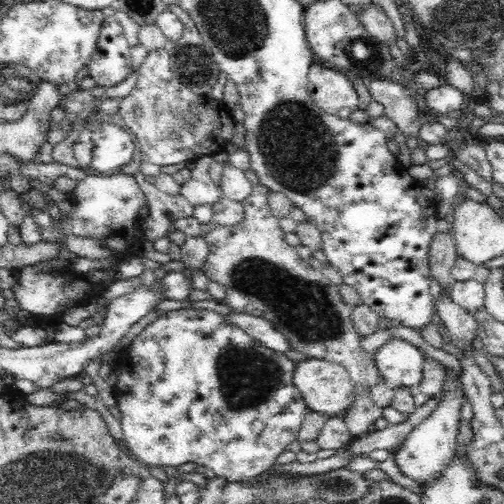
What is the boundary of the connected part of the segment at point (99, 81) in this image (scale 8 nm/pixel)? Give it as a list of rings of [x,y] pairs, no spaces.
[[[114,15],[105,16],[96,50],[87,62],[89,77],[95,86],[114,88],[133,72],[130,45]]]

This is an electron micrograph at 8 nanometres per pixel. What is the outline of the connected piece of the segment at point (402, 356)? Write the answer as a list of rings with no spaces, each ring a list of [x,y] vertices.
[[[392,337],[375,351],[373,357],[381,376],[380,382],[388,388],[417,389],[422,382],[426,359],[410,342]]]

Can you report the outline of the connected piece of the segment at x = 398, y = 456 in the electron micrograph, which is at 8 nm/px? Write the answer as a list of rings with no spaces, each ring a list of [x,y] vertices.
[[[448,369],[445,378],[446,384],[439,394],[438,404],[408,433],[406,440],[393,452],[399,470],[420,485],[425,485],[442,473],[449,460],[458,452],[457,434],[460,420],[463,419],[460,408],[464,402],[465,391],[453,370]]]

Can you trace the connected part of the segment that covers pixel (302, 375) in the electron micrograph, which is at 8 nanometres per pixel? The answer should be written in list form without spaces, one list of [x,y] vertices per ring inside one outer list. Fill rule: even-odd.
[[[307,358],[295,366],[293,380],[309,410],[328,417],[339,416],[356,400],[349,374],[340,364],[322,359]]]

